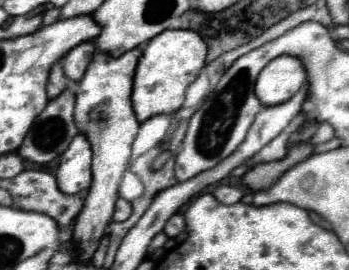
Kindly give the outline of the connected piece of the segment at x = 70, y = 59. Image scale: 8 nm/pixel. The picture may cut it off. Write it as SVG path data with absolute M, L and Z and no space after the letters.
M83 42L83 44L75 46L73 50L69 50L65 54L63 62L61 62L67 78L73 80L73 82L79 82L83 78L85 70L87 70L87 66L89 66L93 54L95 54L95 44L93 42Z

